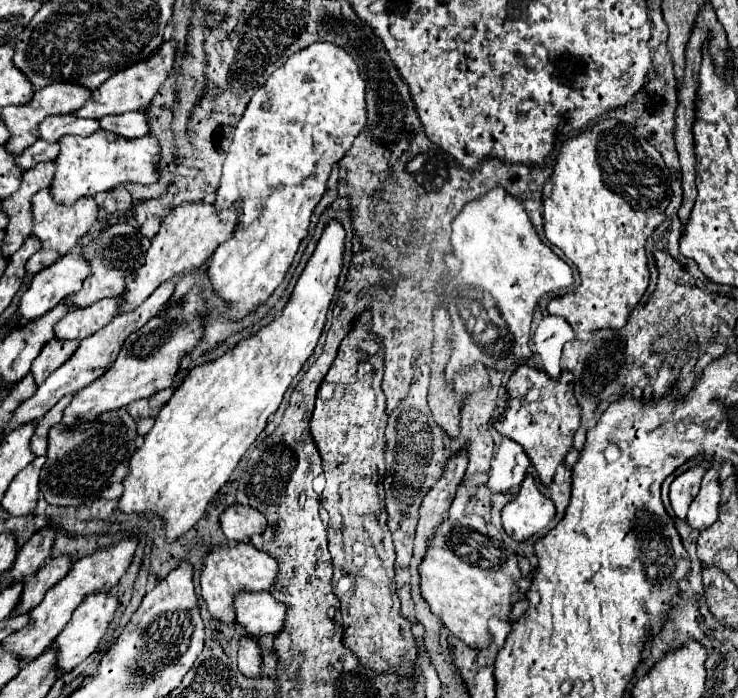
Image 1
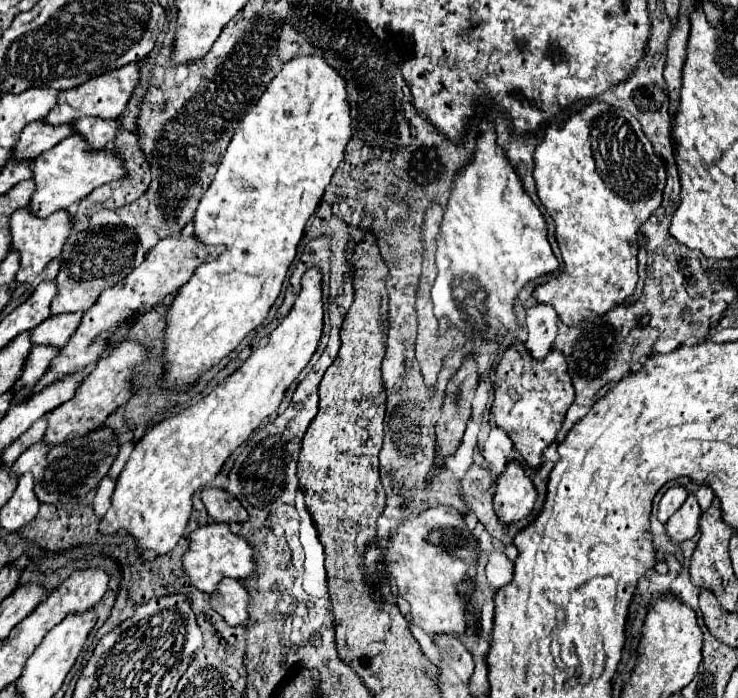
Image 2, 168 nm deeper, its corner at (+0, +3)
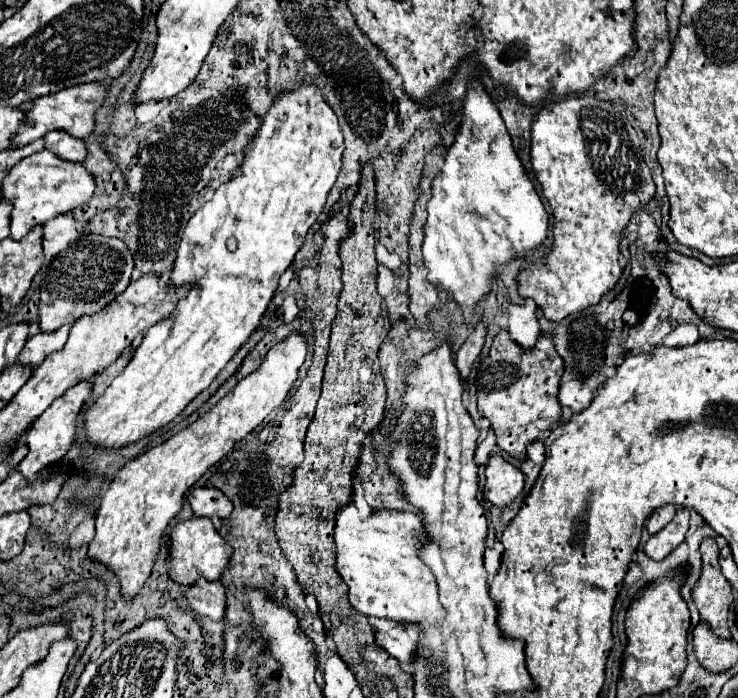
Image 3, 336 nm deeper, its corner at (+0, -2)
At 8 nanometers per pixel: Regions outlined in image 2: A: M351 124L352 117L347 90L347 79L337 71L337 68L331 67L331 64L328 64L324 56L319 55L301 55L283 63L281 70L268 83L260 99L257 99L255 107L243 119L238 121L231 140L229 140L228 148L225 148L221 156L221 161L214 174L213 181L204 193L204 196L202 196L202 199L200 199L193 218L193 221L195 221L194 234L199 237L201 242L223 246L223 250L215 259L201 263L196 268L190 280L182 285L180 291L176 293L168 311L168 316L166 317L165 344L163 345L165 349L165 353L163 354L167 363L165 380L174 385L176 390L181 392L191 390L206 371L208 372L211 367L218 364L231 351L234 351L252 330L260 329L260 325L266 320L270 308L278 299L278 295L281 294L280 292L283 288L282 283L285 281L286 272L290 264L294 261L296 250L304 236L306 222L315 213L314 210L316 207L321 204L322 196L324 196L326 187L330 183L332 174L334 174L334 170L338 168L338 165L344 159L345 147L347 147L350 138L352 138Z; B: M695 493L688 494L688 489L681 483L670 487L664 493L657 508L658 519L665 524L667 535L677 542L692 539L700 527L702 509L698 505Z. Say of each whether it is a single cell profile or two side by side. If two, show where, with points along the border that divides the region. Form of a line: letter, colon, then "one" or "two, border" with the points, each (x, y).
A: one
B: two, border (689, 496), (677, 510), (665, 524)

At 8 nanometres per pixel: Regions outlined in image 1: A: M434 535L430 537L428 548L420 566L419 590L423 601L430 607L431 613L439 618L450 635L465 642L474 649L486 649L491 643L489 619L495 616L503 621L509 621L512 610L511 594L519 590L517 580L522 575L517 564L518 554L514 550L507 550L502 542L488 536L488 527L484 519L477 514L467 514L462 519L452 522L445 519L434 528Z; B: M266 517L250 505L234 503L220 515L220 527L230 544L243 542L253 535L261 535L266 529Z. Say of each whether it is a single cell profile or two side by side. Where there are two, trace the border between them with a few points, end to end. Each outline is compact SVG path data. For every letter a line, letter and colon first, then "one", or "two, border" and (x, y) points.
A: one
B: one

